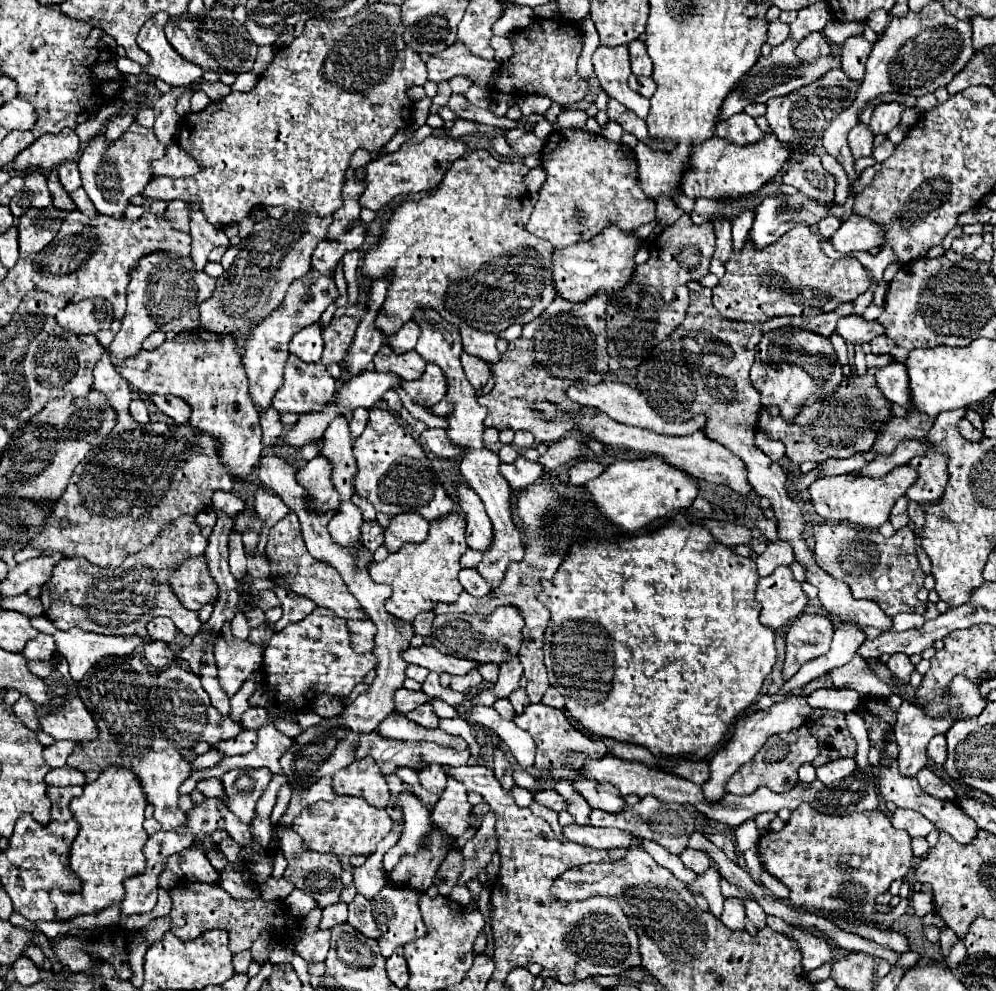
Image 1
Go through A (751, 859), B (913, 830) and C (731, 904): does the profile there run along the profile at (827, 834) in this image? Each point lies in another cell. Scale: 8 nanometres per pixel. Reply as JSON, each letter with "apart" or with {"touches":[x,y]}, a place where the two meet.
{"A":{"touches":[758,857]},"B":{"touches":[899,828]},"C":"apart"}

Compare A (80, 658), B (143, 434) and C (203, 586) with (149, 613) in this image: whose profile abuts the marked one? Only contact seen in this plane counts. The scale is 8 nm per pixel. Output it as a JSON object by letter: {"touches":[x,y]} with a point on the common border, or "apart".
{"A":{"touches":[86,628]},"B":{"touches":[144,547]},"C":{"touches":[173,587]}}

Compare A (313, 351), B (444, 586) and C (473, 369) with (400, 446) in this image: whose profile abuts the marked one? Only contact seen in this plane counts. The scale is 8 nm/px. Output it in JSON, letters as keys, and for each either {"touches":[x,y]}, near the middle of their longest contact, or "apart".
{"A":"apart","B":{"touches":[439,517]},"C":"apart"}

